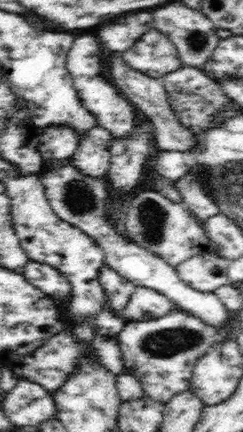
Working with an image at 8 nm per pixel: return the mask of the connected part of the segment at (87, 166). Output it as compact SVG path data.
M99 125L90 130L72 157L73 166L89 177L105 177L110 168L109 148L113 140L113 136Z

